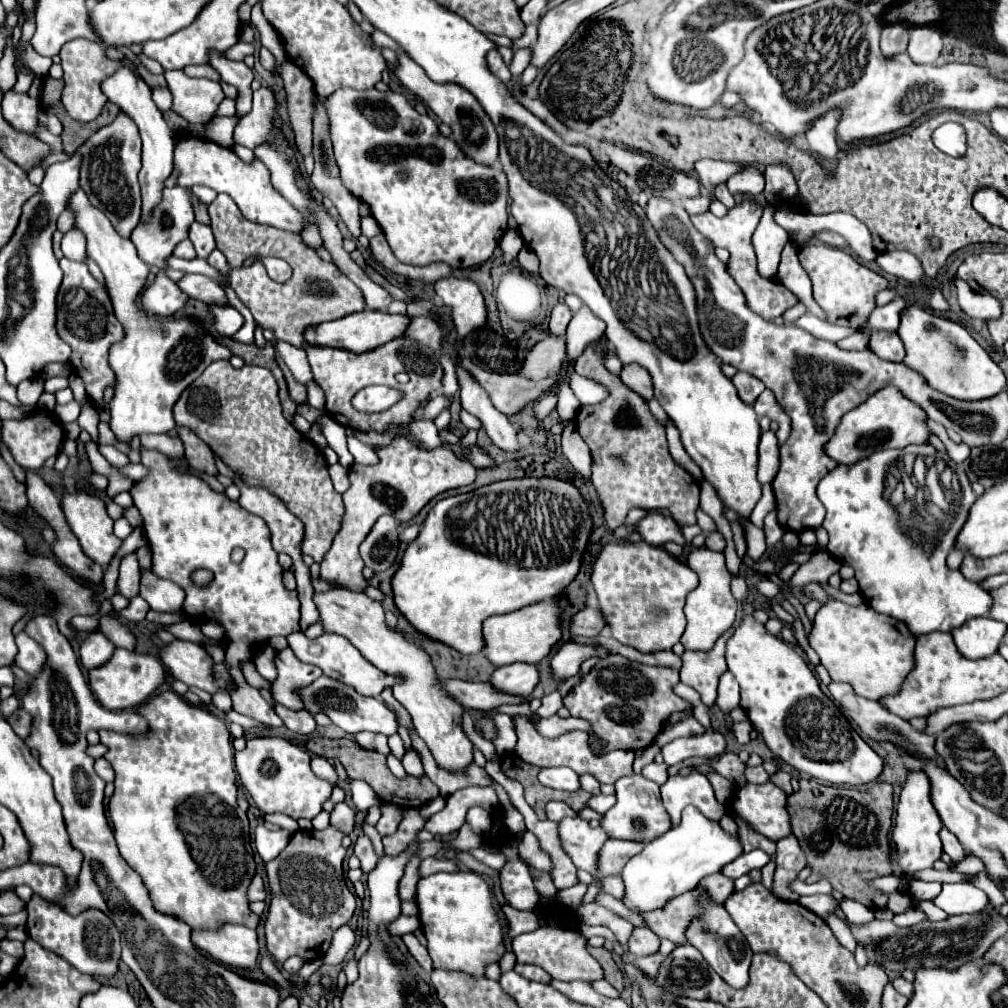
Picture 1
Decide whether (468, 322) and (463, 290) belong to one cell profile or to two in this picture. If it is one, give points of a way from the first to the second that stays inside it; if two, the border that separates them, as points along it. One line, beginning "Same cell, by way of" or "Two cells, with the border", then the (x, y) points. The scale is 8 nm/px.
Same cell, by way of (466, 306)

